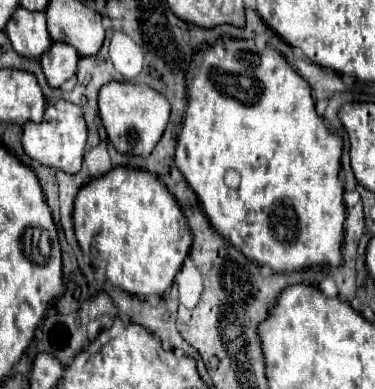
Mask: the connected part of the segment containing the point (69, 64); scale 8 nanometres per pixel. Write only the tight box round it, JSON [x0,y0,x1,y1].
[42,42,78,88]

